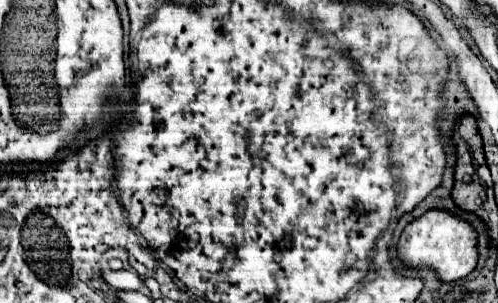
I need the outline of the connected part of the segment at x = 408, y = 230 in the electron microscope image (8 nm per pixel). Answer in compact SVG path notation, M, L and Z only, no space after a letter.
M427 211L419 219L411 221L399 237L397 253L399 261L407 269L423 269L429 267L441 283L451 283L467 277L477 265L477 233L471 225L461 221L459 217L447 211Z

